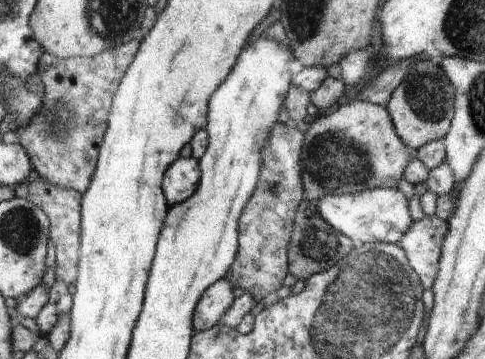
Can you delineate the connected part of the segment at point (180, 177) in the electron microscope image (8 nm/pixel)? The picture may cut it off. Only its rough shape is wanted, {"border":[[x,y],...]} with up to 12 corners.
{"border":[[179,157],[162,187],[169,206],[194,195],[199,160]]}

